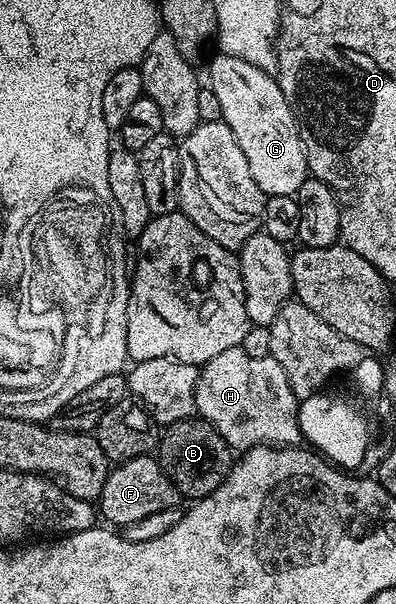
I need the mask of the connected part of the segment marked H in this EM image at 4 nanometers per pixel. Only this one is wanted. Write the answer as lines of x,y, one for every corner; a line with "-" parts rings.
241,347
211,357
201,368
195,389
195,411
220,433
234,452
262,445
297,445
302,442
297,423
299,400
275,357
247,357

